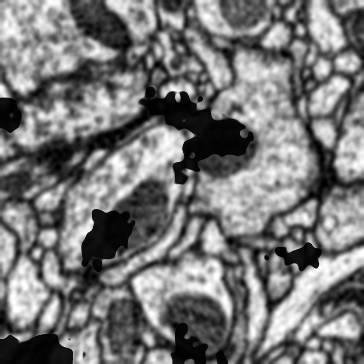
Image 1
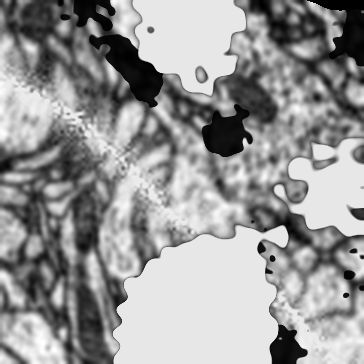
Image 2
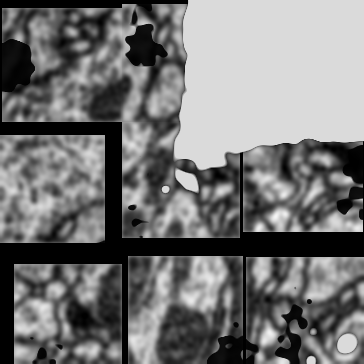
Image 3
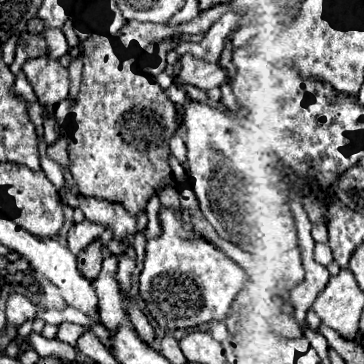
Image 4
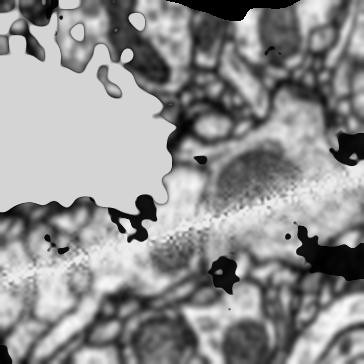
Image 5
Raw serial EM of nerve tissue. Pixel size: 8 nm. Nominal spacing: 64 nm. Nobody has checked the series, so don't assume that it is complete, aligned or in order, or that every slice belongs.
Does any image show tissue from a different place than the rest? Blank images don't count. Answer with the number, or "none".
none

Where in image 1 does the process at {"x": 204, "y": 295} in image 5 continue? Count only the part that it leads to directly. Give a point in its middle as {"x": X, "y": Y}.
{"x": 194, "y": 228}

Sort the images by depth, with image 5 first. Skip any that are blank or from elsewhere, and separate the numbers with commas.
5, 1, 4, 3, 2

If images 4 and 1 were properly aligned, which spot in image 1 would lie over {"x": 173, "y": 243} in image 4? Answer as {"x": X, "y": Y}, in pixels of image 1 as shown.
{"x": 196, "y": 256}

